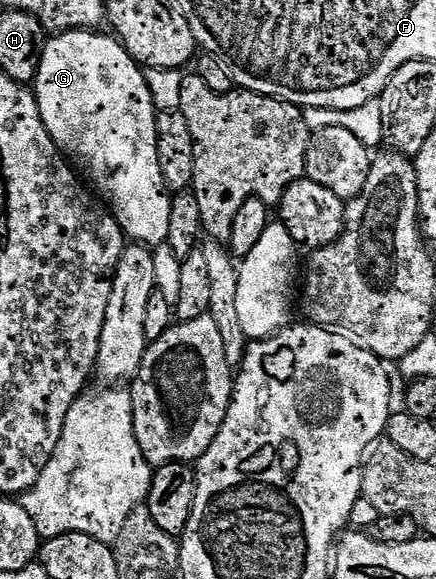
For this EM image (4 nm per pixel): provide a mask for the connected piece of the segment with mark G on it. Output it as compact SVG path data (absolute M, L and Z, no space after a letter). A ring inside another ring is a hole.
M92 30L55 33L44 48L32 89L38 99L44 128L48 128L59 150L88 182L90 177L89 185L108 207L109 213L114 215L123 235L135 243L155 248L165 243L169 236L172 197L160 172L158 159L159 111L154 110L154 94L146 83L143 67L135 62L117 37L102 33Z

